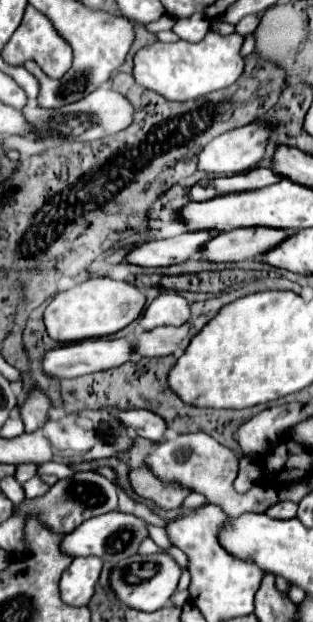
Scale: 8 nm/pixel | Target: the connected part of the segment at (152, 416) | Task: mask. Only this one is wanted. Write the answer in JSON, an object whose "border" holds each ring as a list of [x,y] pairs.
{"border":[[[133,409],[133,411],[119,413],[119,417],[125,423],[125,427],[135,431],[139,437],[145,437],[145,439],[151,439],[151,441],[163,441],[165,439],[167,423],[153,411]]]}

